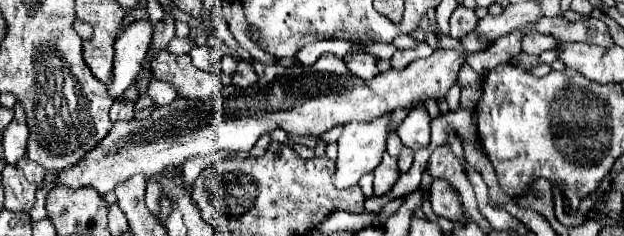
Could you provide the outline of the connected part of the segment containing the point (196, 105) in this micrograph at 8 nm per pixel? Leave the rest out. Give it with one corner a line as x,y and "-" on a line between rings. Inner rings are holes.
476,29
460,39
462,49
434,51
426,59
410,63
406,69
382,72
370,81
362,81
348,73
344,61
336,55
322,55
314,65
262,65
256,61
256,73
260,77
256,87
236,89
224,87
220,99
190,101
174,99
166,107
156,107
148,119
142,121
116,121
110,129
110,137
92,149
74,167
60,173
58,185
66,187
94,187
102,195
112,191
126,177
142,173
152,177
162,173
170,165
182,167
186,159
194,155
208,155
214,151
246,153
254,147
260,135
274,129
284,129
290,135
322,135
336,125
350,121
372,121
398,107
420,105
424,97
444,97
456,83
460,67
466,63
468,53
478,53
490,47
490,41
478,37

